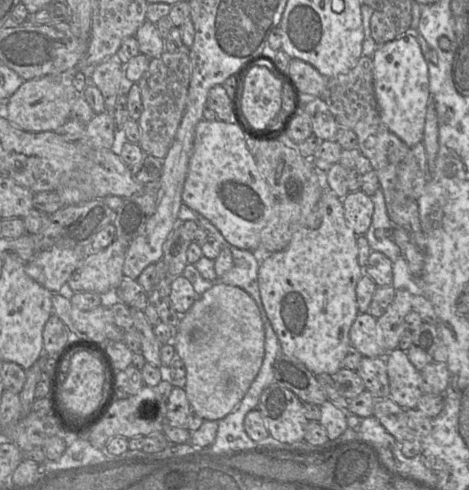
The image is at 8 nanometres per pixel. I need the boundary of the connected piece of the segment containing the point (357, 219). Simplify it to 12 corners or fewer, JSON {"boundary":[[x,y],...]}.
{"boundary":[[361,190],[342,200],[344,218],[356,236],[365,235],[374,204]]}

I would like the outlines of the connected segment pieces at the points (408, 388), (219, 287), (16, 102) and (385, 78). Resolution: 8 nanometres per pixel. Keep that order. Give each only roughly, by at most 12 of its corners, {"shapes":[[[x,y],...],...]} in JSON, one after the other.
{"shapes":[[[398,347],[385,357],[389,397],[416,409],[420,372]],[[218,283],[172,343],[203,420],[240,404],[262,366],[255,301]],[[79,62],[24,81],[4,116],[27,132],[55,132],[82,95]],[[403,34],[372,55],[386,127],[409,148],[422,142],[429,71]]]}

